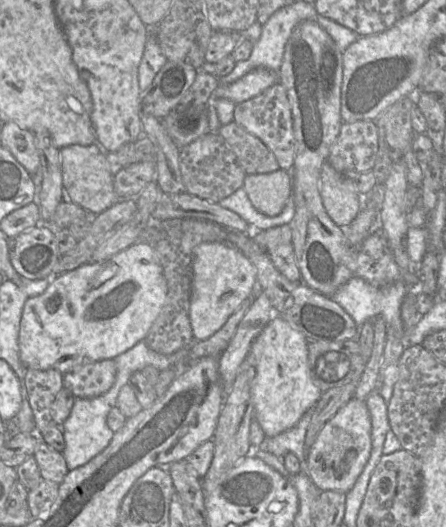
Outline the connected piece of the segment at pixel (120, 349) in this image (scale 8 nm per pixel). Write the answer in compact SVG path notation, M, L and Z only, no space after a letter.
M142 241L106 260L89 262L52 277L44 293L28 298L24 304L19 332L20 360L26 368L55 369L65 374L86 363L114 359L145 339L166 296L167 282L157 252Z

